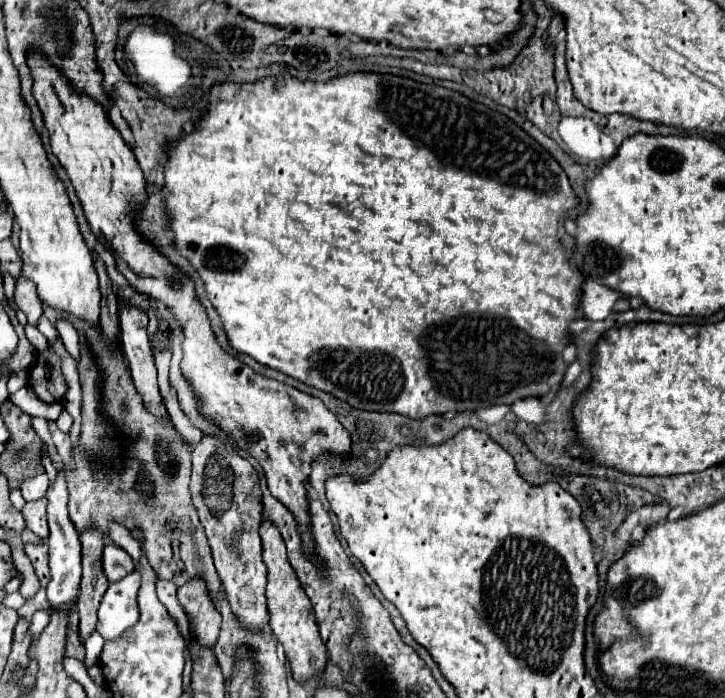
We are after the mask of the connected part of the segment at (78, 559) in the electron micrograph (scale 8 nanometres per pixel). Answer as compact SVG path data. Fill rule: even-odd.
M62 477L56 479L56 483L48 489L48 525L50 525L50 537L48 537L48 549L50 549L50 573L52 581L48 583L48 601L52 607L62 607L76 601L76 595L80 591L80 579L82 579L82 555L80 555L80 539L78 531L72 525L66 503L68 503L68 491Z

